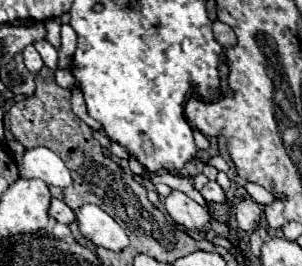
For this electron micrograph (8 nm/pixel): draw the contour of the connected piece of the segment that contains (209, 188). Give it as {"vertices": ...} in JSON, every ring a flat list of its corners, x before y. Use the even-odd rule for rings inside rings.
{"vertices":[[208,182,200,194,206,198,206,202,226,202,226,192,220,188,218,182]]}

